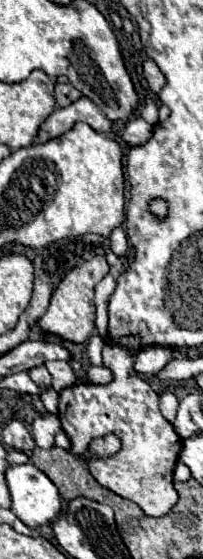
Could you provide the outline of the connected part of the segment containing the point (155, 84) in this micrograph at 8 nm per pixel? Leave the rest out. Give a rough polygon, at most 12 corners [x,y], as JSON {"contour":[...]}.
{"contour":[[151,59],[141,63],[143,77],[153,93],[165,85],[165,77]]}

